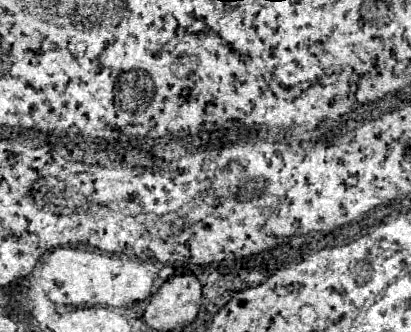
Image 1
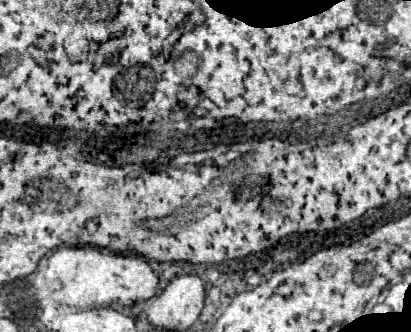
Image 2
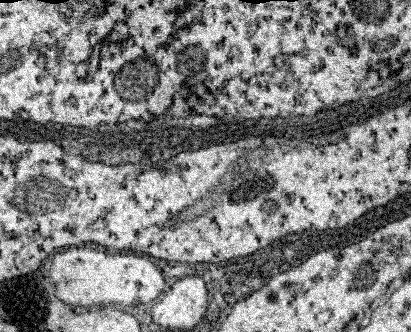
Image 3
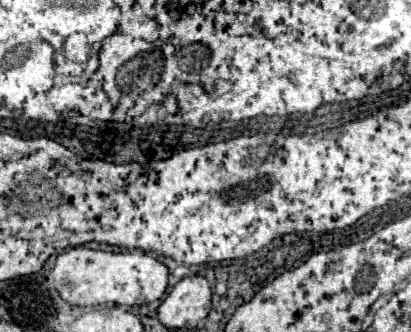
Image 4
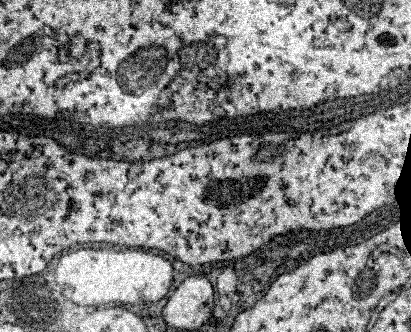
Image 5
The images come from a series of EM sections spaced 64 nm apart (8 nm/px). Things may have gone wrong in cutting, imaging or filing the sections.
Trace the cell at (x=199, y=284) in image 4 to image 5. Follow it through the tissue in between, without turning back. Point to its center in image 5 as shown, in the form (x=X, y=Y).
(x=187, y=309)

